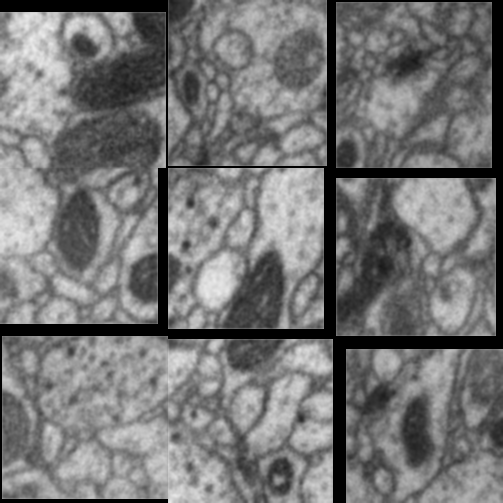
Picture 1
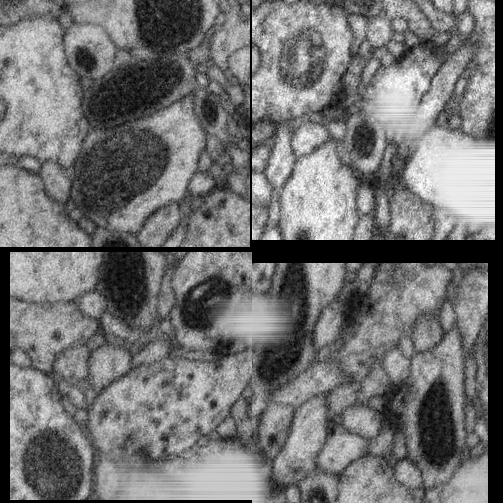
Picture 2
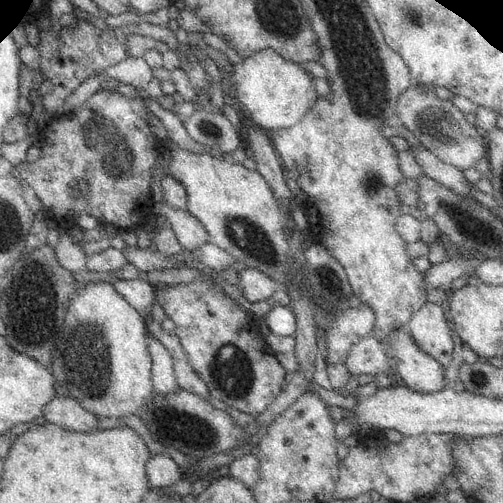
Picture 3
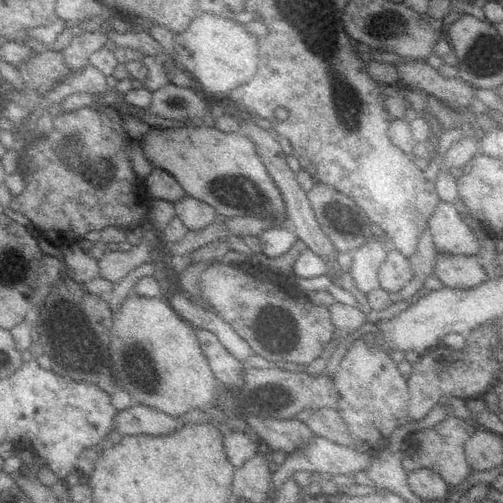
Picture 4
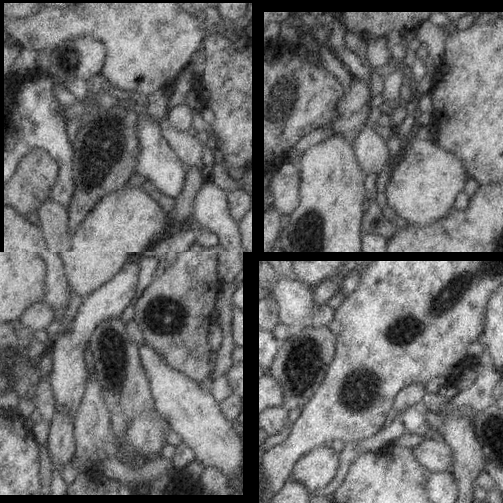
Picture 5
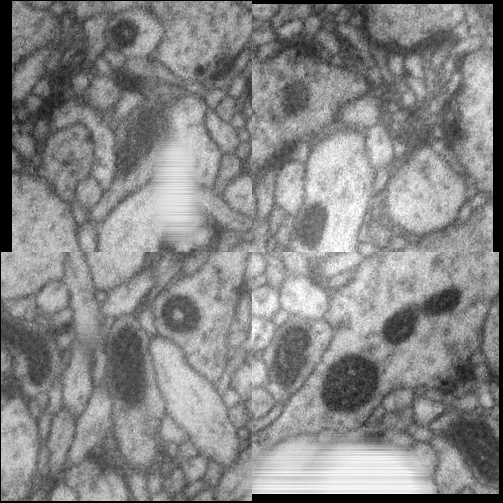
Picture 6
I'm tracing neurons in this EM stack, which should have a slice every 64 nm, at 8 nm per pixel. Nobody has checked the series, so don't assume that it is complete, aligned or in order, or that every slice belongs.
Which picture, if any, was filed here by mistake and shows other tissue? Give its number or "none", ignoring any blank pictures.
none

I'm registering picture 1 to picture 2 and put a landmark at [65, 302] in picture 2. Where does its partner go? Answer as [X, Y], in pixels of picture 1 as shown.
[17, 257]

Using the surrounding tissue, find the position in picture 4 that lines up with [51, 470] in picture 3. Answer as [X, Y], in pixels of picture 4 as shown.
[137, 483]

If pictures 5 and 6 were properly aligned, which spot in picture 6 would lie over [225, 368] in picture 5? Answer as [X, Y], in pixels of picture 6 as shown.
[236, 372]

